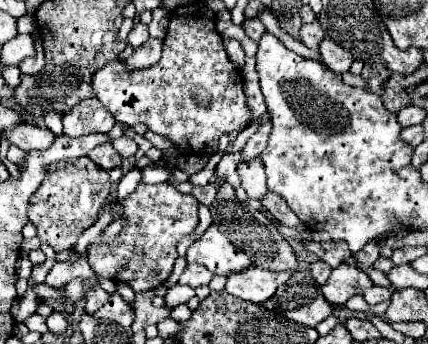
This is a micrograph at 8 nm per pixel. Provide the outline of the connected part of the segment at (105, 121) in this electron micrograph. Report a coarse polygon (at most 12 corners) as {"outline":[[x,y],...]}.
{"outline":[[97,98],[81,100],[63,114],[69,138],[109,132],[115,118]]}

